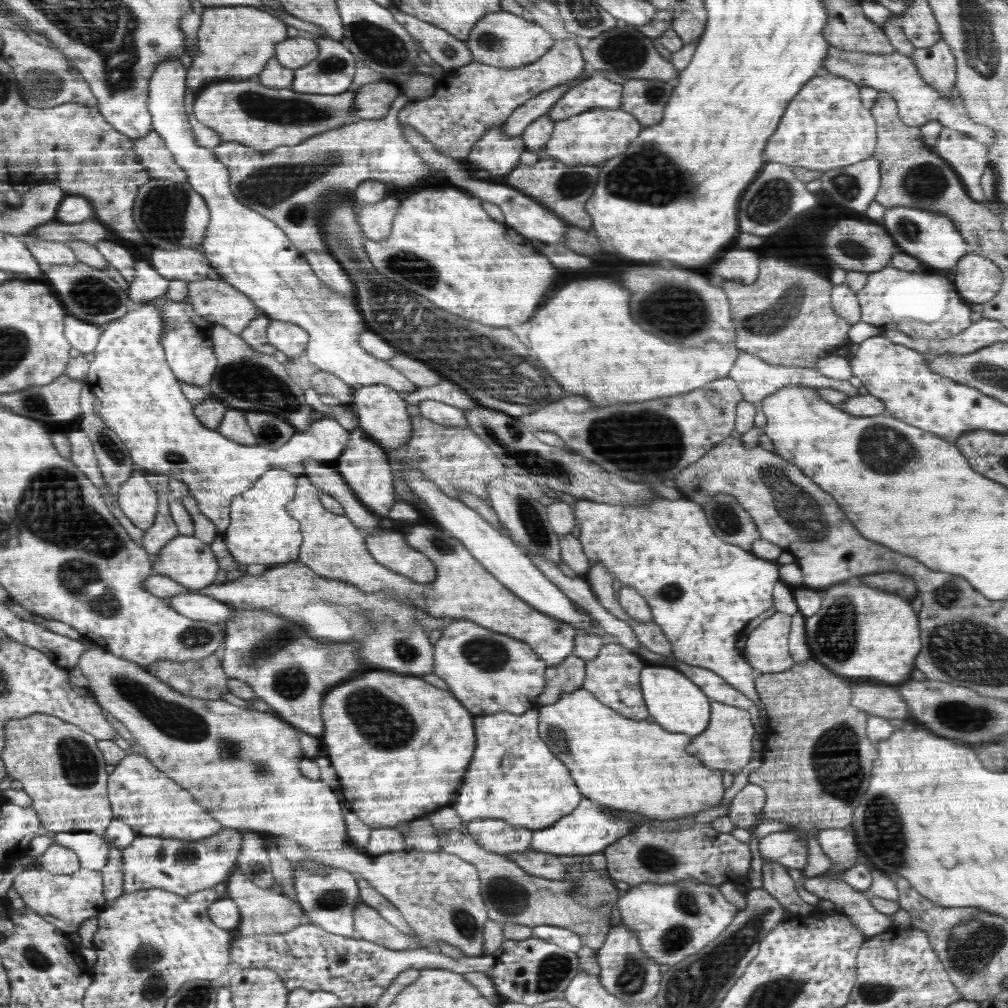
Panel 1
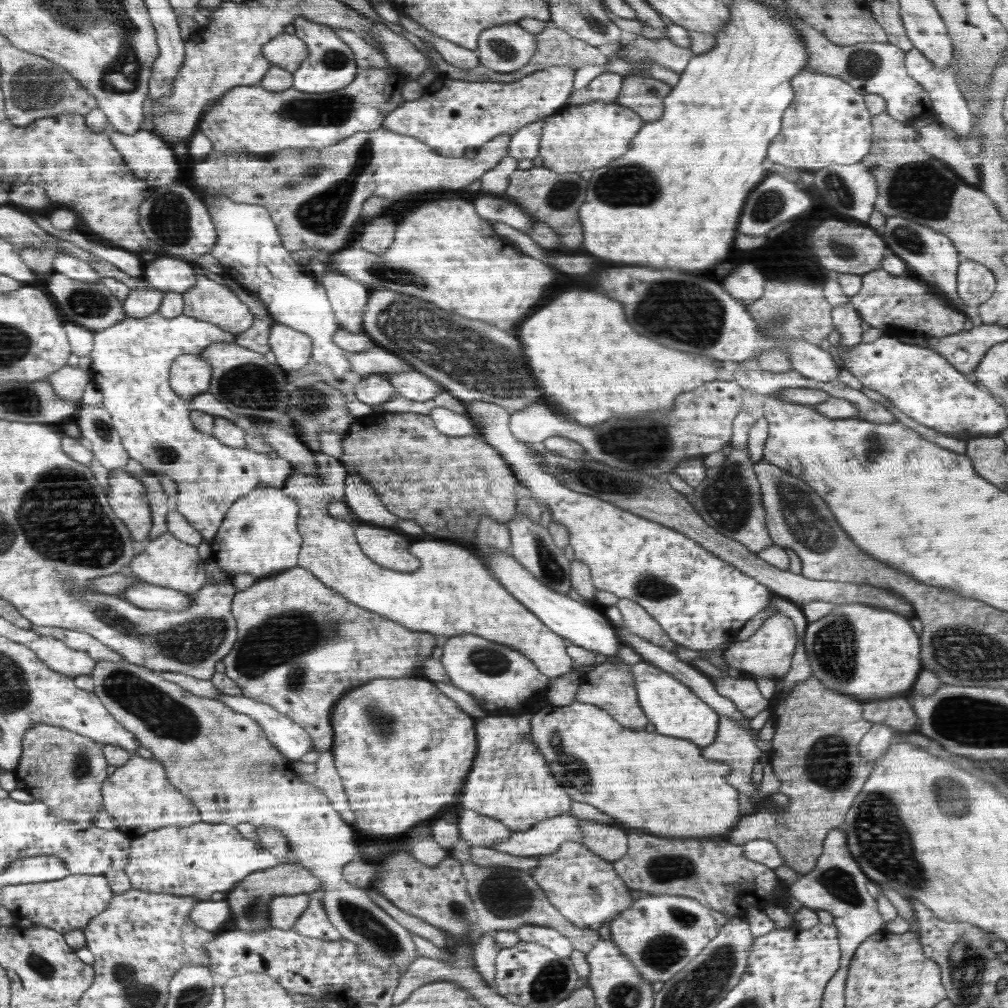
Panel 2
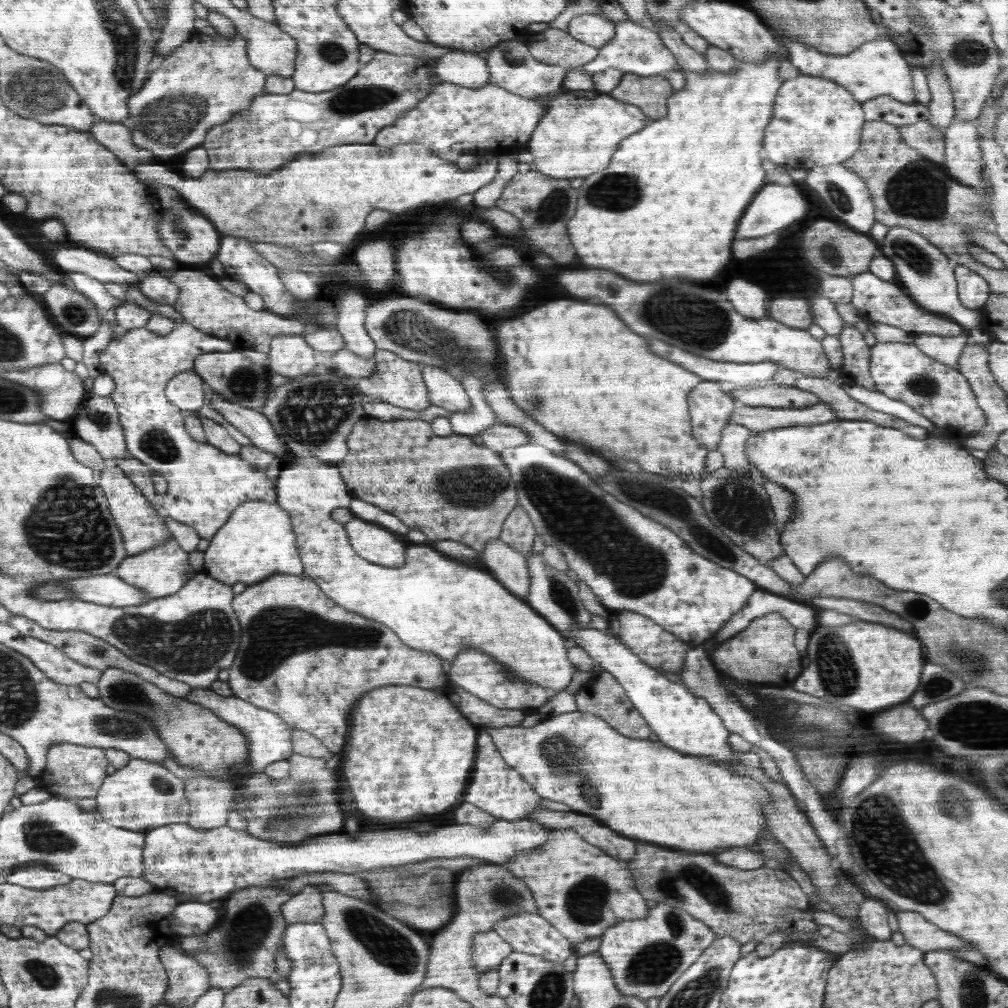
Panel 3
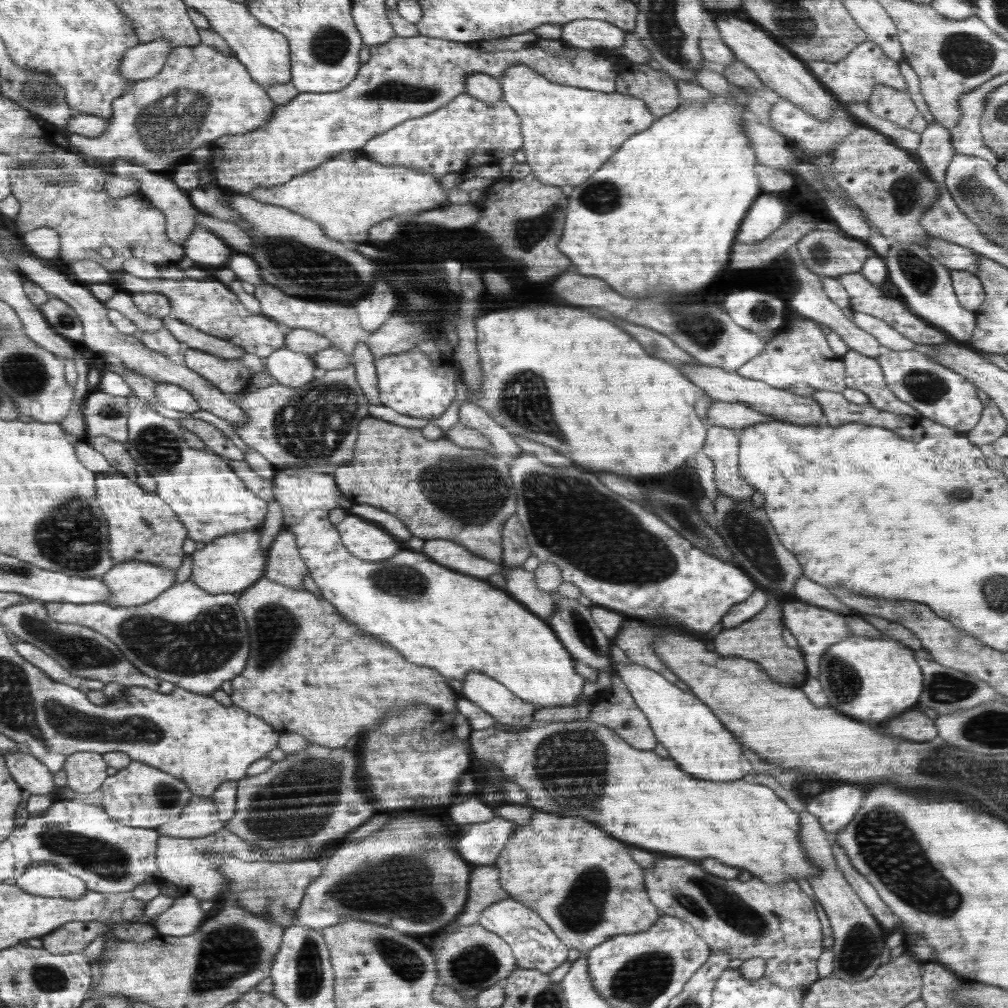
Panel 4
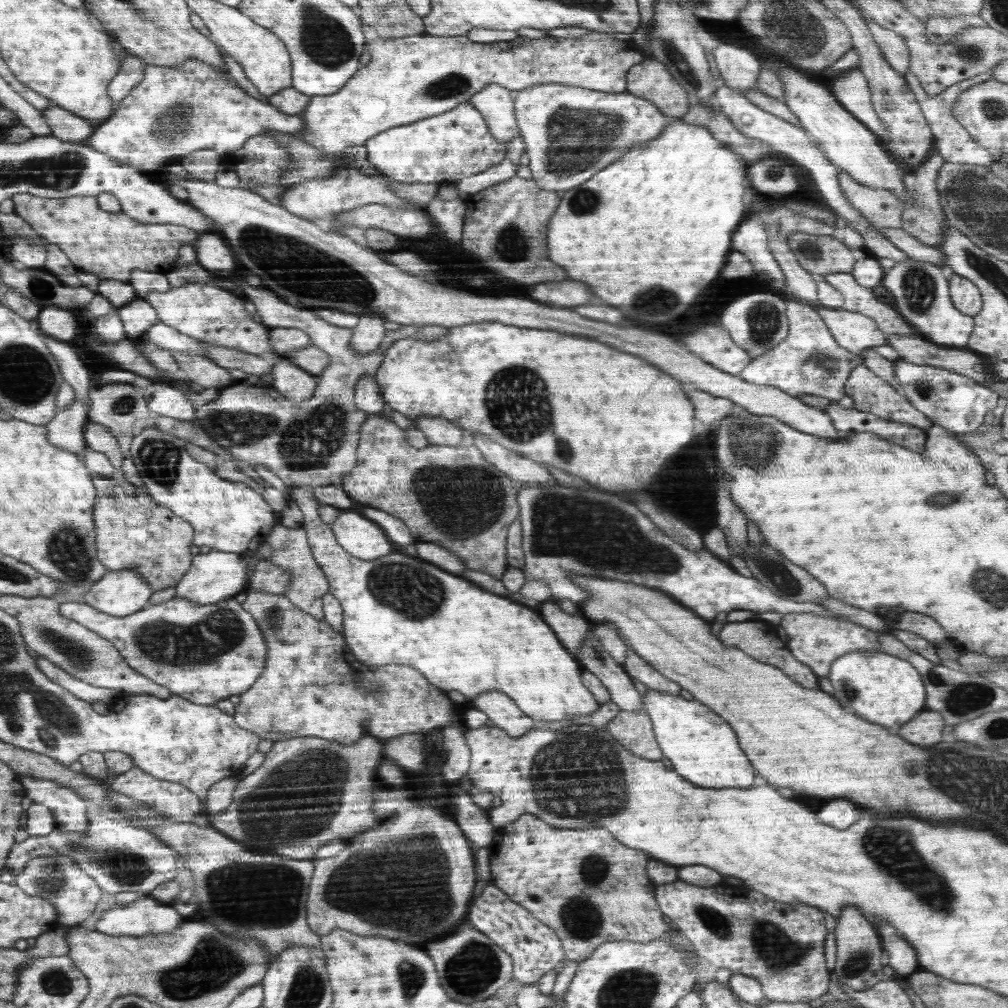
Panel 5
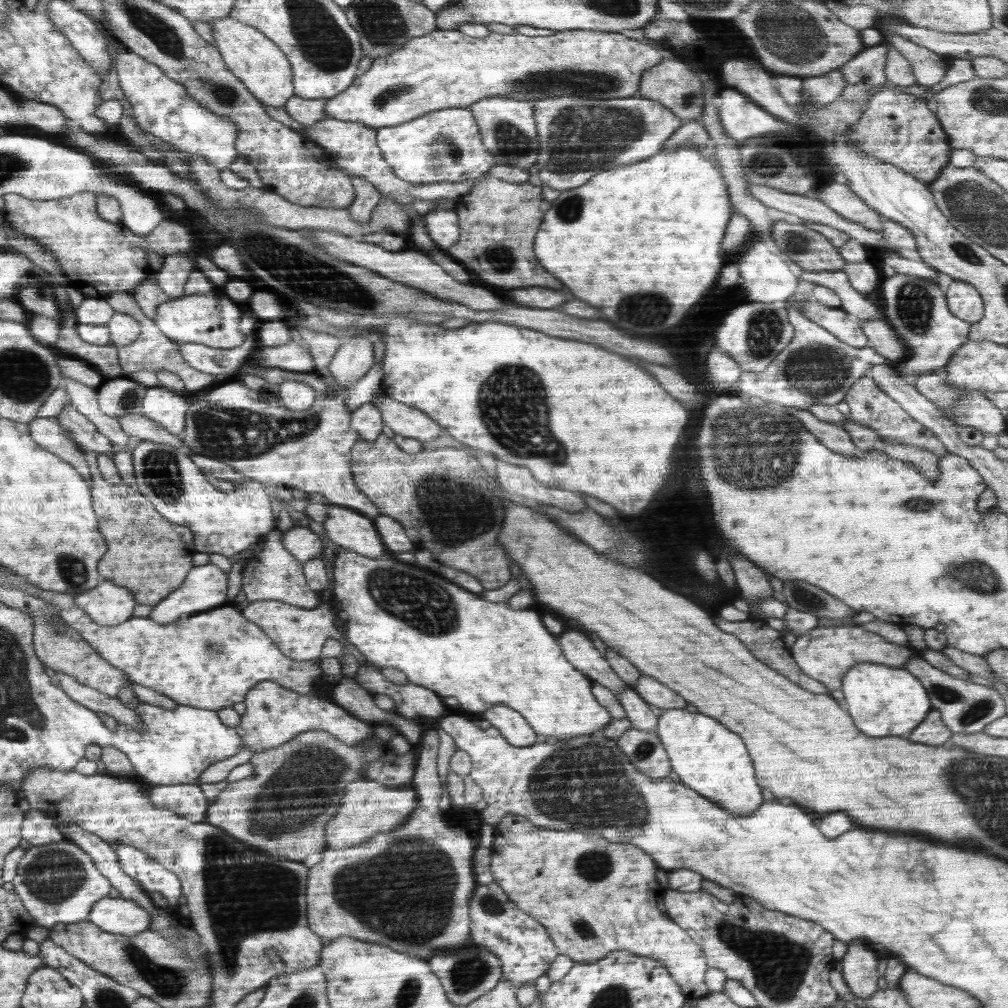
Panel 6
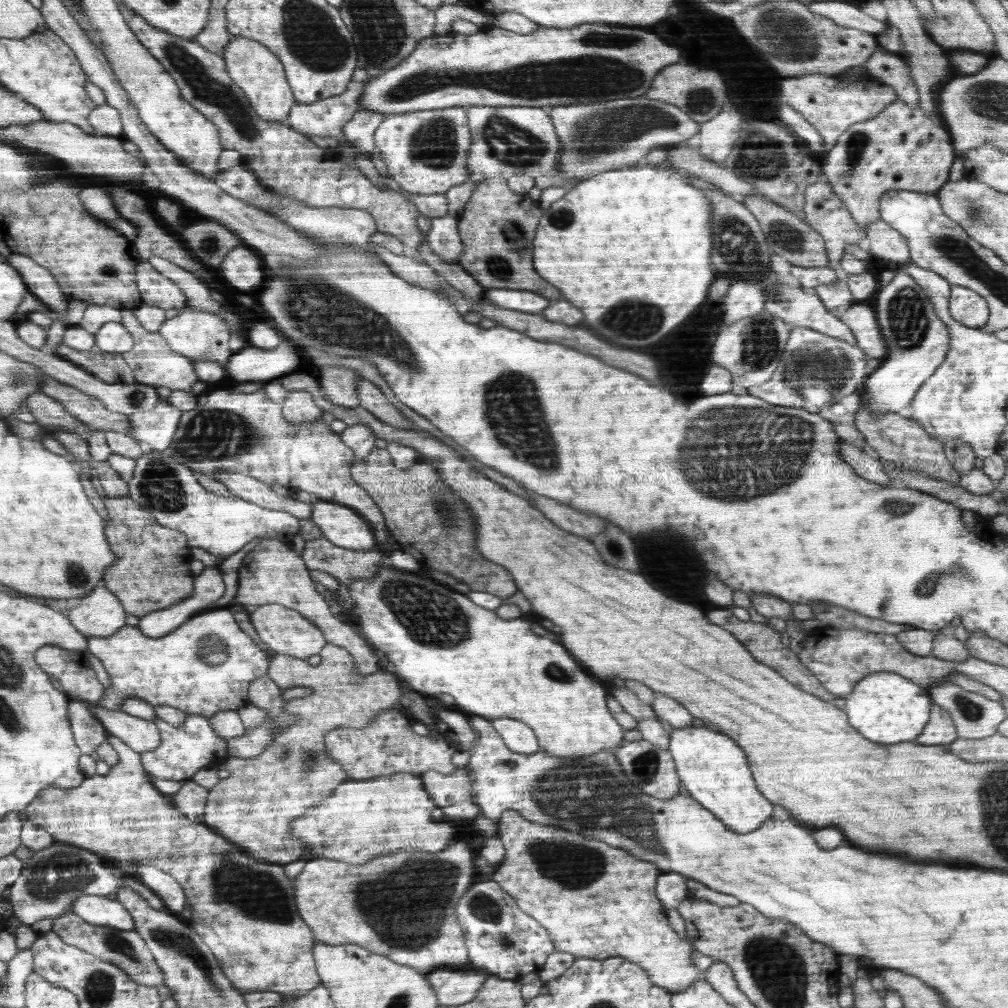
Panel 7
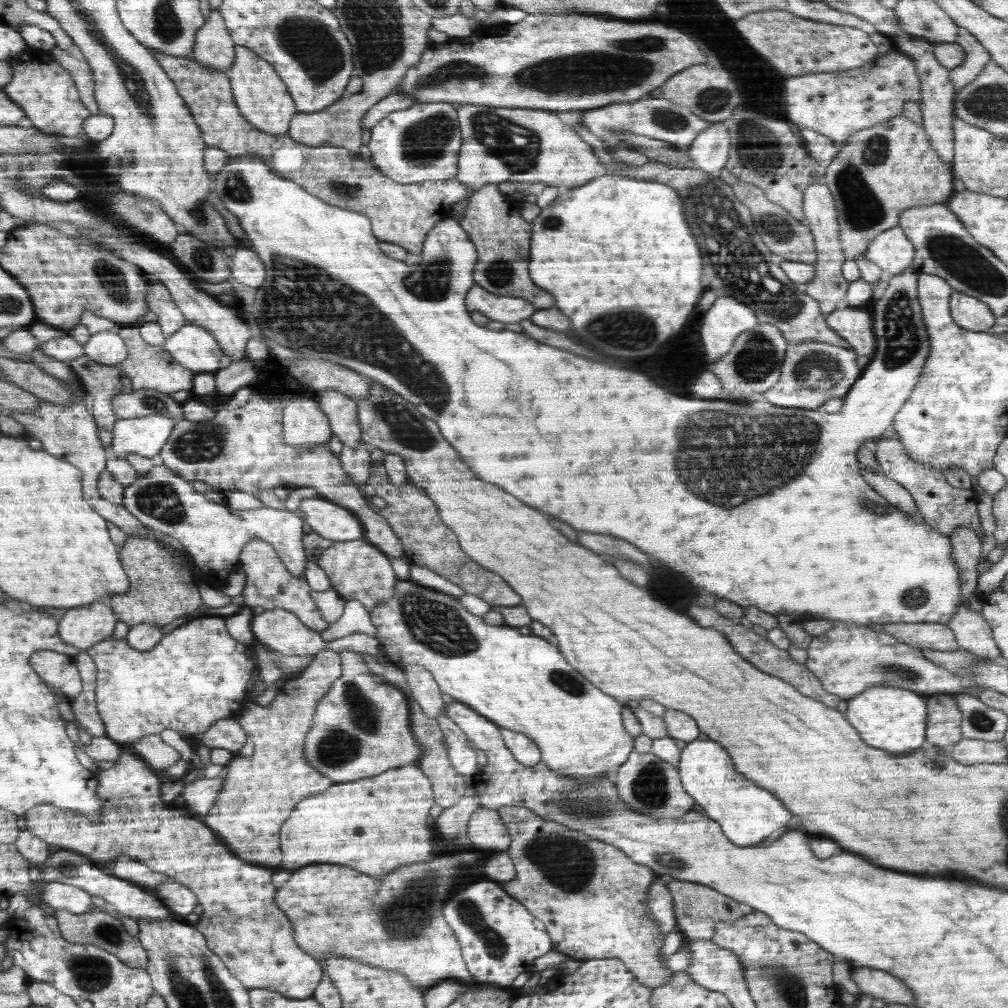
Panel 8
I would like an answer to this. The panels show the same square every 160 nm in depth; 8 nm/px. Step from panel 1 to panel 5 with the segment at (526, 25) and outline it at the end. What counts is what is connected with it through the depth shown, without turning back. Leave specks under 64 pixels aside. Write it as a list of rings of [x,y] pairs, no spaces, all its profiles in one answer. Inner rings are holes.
[[[561,84],[532,85],[531,88],[518,91],[516,101],[517,118],[522,138],[526,143],[526,156],[532,178],[547,191],[572,189],[590,181],[600,170],[607,169],[630,152],[636,145],[654,141],[664,134],[664,130],[676,119],[664,115],[650,99],[627,92],[604,94]]]

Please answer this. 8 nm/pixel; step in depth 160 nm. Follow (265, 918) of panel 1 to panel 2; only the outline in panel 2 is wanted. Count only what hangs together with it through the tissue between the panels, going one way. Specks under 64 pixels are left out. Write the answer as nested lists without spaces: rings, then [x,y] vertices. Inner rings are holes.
[[[310,894],[276,897],[270,902],[270,926],[290,930],[310,906]]]

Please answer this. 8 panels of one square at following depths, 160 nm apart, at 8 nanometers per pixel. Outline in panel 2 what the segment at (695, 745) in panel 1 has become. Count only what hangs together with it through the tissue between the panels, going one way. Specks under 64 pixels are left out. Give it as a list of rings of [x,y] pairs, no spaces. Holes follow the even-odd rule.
[[[720,716],[715,741],[701,749],[708,760],[723,762],[731,768],[727,781],[738,792],[748,798],[754,795],[758,784],[753,782],[753,766],[758,762],[761,750],[739,722],[730,720],[728,716]]]

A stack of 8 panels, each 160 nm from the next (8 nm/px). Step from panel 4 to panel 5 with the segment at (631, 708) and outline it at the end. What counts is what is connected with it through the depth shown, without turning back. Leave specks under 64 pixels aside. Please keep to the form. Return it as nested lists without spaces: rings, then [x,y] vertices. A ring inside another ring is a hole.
[[[621,709],[604,729],[636,756],[651,761],[662,758],[663,751],[655,738],[654,723],[643,709],[640,712]]]

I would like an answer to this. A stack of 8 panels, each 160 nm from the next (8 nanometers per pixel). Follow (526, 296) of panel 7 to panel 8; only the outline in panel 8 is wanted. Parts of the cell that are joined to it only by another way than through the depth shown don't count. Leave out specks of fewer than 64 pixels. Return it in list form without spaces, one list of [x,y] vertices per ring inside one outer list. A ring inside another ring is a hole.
[[[476,284],[467,291],[466,305],[469,311],[477,310],[490,320],[504,324],[526,321],[536,312],[534,305],[527,299],[492,294]]]

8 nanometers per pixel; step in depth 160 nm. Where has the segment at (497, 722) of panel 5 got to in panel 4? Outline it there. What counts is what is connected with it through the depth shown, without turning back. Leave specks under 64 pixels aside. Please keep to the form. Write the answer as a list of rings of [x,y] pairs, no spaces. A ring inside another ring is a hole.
[[[472,671],[468,678],[462,681],[462,690],[459,695],[471,700],[480,706],[497,722],[508,726],[535,726],[534,713],[538,709],[532,703],[526,702],[508,690],[507,686],[490,678],[487,674]]]

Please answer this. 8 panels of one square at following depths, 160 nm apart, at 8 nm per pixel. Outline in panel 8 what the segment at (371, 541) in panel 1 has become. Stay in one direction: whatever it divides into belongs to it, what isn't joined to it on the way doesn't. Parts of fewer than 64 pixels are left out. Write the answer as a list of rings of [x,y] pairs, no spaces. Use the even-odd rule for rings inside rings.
[[[322,496],[304,499],[296,512],[302,516],[304,524],[309,524],[316,534],[328,540],[348,542],[362,539],[360,522],[330,499],[322,500]]]

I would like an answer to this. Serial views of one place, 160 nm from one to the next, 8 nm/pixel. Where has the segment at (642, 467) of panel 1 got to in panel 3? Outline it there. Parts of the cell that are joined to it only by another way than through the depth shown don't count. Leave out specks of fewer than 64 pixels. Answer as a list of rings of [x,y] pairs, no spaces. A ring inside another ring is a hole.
[[[701,380],[688,400],[695,439],[708,450],[717,450],[722,429],[737,406],[735,398],[725,393],[720,383]],[[496,423],[492,428],[483,430],[480,434],[471,436],[476,443],[488,447],[490,450],[496,449],[497,452],[507,448],[522,446],[529,441],[529,434],[517,426]]]

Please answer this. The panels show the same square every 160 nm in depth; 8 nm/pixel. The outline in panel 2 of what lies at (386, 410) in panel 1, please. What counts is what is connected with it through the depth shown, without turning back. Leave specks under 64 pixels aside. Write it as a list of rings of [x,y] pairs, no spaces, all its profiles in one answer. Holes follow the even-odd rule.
[[[382,373],[360,380],[358,384],[354,385],[356,398],[372,407],[400,397],[398,389],[390,380],[390,376],[394,375],[394,373]]]

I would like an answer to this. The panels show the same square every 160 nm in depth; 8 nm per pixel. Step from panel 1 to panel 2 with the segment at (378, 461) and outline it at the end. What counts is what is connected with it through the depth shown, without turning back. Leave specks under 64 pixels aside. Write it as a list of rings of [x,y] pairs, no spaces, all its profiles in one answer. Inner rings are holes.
[[[348,472],[348,498],[345,503],[364,522],[374,522],[374,525],[392,526],[397,524],[399,517],[384,508],[374,488],[356,472]]]

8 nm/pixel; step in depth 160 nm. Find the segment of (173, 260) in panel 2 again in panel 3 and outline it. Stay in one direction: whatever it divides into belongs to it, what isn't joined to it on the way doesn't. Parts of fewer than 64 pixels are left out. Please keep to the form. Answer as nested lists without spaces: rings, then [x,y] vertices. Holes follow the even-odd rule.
[[[152,270],[142,275],[142,283],[139,287],[149,302],[176,306],[180,287],[169,279],[168,274]]]

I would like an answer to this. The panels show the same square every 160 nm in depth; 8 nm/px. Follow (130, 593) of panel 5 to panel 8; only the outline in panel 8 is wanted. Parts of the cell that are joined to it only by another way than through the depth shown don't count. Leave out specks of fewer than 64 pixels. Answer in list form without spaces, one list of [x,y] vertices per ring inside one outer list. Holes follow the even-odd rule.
[[[103,600],[88,608],[67,610],[59,622],[59,638],[79,651],[94,649],[112,637],[116,626],[114,616],[107,601]]]

